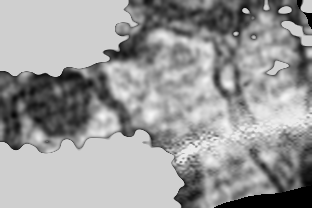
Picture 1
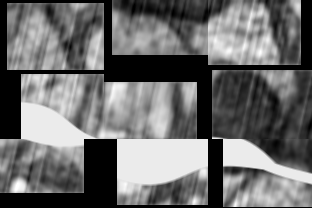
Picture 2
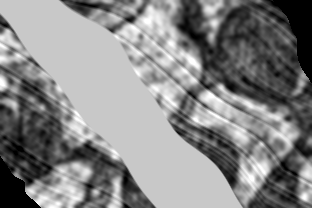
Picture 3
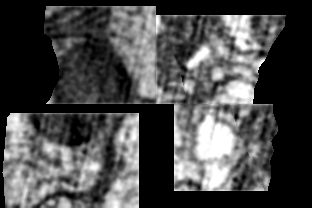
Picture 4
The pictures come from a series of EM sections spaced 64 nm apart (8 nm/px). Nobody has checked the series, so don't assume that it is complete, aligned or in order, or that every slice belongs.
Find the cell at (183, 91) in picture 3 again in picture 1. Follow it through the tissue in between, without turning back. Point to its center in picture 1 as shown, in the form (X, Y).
(167, 89)

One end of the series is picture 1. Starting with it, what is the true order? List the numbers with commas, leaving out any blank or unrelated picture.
1, 4, 2, 3

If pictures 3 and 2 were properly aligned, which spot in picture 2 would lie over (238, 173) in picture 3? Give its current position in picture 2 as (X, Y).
(270, 84)

